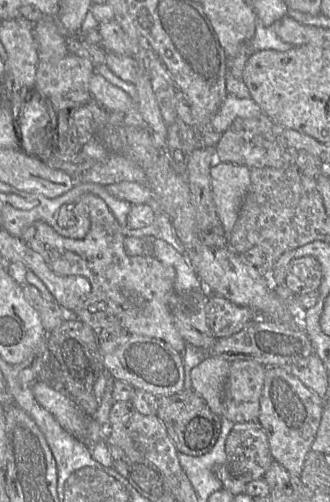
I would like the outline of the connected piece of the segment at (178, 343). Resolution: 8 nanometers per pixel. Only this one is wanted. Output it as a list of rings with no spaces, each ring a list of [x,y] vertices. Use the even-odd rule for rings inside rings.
[[[88,193],[78,203],[87,205],[90,212],[90,229],[84,238],[62,236],[45,222],[34,223],[21,236],[23,242],[38,253],[56,275],[81,276],[89,281],[89,297],[76,307],[73,315],[88,325],[96,335],[107,323],[119,322],[130,335],[161,340],[183,355],[187,343],[179,334],[171,313],[171,303],[176,295],[175,269],[149,256],[127,255],[125,236],[100,197]]]

